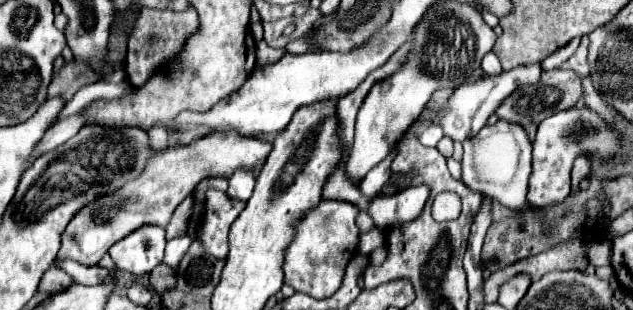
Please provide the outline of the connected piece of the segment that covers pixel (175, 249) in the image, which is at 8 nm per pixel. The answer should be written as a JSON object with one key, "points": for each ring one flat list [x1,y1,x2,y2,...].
{"points":[[181,234,173,240,167,242,167,248,165,248,165,264,169,266,177,266,183,258,183,254,187,252,187,246,191,246,191,236,189,234]]}

